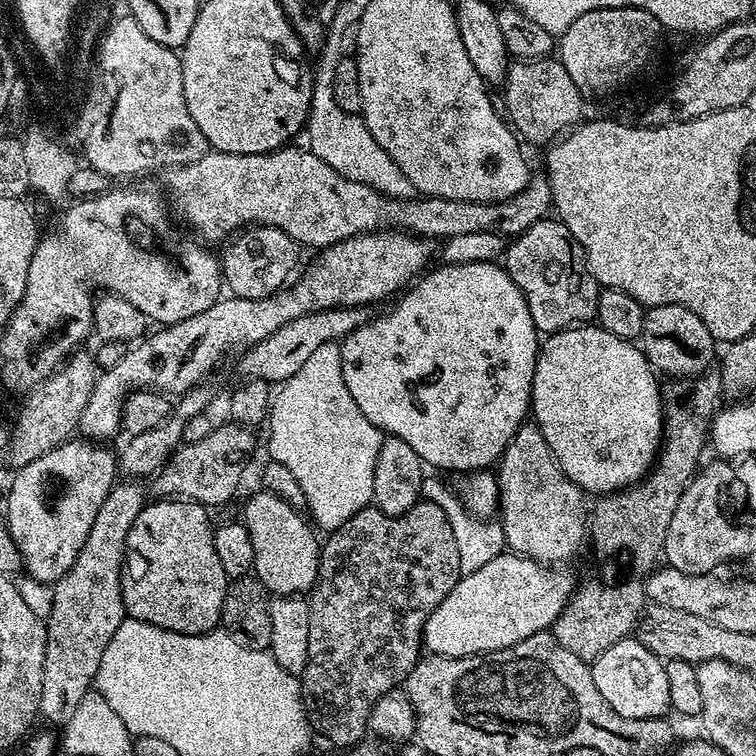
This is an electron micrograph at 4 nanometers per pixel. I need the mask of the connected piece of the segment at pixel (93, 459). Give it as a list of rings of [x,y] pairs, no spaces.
[[[73,438],[50,450],[50,454],[34,458],[15,475],[8,488],[6,519],[20,551],[23,571],[42,583],[55,585],[74,566],[74,558],[86,546],[98,509],[117,483],[117,453],[103,443]]]

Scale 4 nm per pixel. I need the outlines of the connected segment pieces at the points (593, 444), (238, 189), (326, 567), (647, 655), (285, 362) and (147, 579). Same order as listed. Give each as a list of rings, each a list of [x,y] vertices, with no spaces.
[[[577,326],[575,328],[563,328],[561,332],[553,332],[541,343],[540,353],[536,355],[536,369],[534,370],[534,382],[532,383],[532,407],[531,419],[539,428],[542,438],[546,438],[546,446],[554,454],[558,466],[570,478],[570,482],[577,484],[586,494],[607,494],[618,492],[621,488],[629,488],[648,475],[652,465],[656,463],[656,454],[660,451],[660,445],[664,438],[664,406],[662,403],[662,384],[654,371],[652,364],[644,357],[643,347],[637,346],[633,341],[617,338],[607,330],[599,326]]]
[[[296,146],[262,154],[226,154],[209,150],[198,162],[177,164],[167,173],[167,199],[175,215],[177,212],[198,231],[204,232],[205,241],[220,240],[245,226],[265,224],[290,234],[297,245],[311,250],[329,248],[351,236],[381,230],[403,230],[425,238],[479,232],[515,238],[553,211],[552,190],[544,174],[533,175],[514,198],[493,204],[443,200],[437,196],[397,200],[338,174],[338,170],[326,166],[326,162],[307,147],[292,147]]]
[[[421,499],[419,504],[406,510],[406,514],[398,514],[397,516],[382,514],[382,510],[378,510],[375,506],[363,508],[358,510],[358,514],[354,514],[354,518],[346,518],[346,522],[342,522],[332,532],[327,533],[326,539],[320,549],[320,565],[318,566],[316,586],[312,589],[308,600],[310,654],[306,662],[306,670],[299,677],[300,692],[304,696],[304,708],[308,711],[308,722],[313,733],[317,737],[325,736],[330,743],[348,750],[361,743],[369,735],[368,719],[370,718],[370,710],[374,710],[374,702],[378,702],[378,698],[382,698],[382,694],[401,687],[407,681],[410,670],[414,670],[414,666],[422,658],[422,641],[426,622],[430,618],[430,614],[434,614],[438,602],[442,602],[442,598],[446,598],[446,594],[450,594],[450,590],[454,590],[454,586],[460,581],[461,572],[459,570],[457,543],[454,540],[451,524],[447,522],[446,514],[443,513],[442,508],[430,500]]]
[[[629,638],[614,642],[610,650],[591,661],[590,667],[594,686],[598,686],[602,698],[606,698],[606,702],[610,702],[622,718],[664,718],[669,715],[672,706],[664,665],[665,661],[646,650],[640,640]]]
[[[367,307],[362,308],[327,308],[324,312],[312,312],[302,318],[294,318],[294,322],[286,322],[270,338],[262,338],[262,342],[253,344],[239,357],[241,377],[254,380],[266,380],[269,385],[276,386],[289,380],[308,359],[318,346],[343,341],[355,328],[368,323],[370,313]]]
[[[156,498],[145,503],[144,509],[134,518],[134,526],[130,526],[130,534],[126,538],[126,550],[124,551],[124,567],[120,570],[120,585],[122,586],[122,598],[124,599],[124,611],[131,619],[150,622],[159,628],[165,628],[178,634],[187,636],[197,636],[207,632],[217,631],[222,614],[222,602],[226,598],[226,590],[230,583],[230,578],[226,570],[222,570],[222,562],[218,559],[218,554],[214,551],[214,524],[208,521],[209,509],[203,504],[198,504],[194,500],[182,500],[179,498]]]

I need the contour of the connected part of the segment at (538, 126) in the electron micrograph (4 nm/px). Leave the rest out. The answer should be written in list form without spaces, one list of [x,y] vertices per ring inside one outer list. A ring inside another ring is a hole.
[[[556,58],[513,59],[504,76],[502,91],[506,105],[510,108],[511,127],[524,142],[529,140],[532,144],[551,145],[557,138],[581,123],[585,115],[585,97],[581,96],[578,86],[574,86],[570,74],[566,74],[566,66],[562,66]]]

